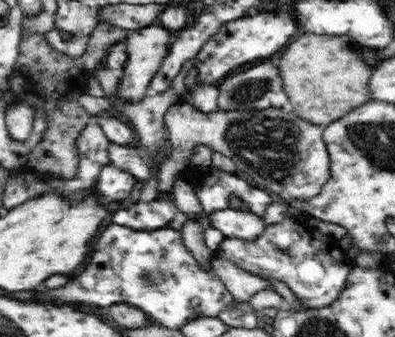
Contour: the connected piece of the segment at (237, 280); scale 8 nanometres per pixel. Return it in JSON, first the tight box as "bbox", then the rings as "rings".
{"bbox":[210,260,266,303],"rings":[[[211,260],[210,265],[228,291],[234,297],[234,301],[239,303],[249,302],[251,296],[264,290],[266,282],[259,280],[241,268],[236,268],[236,264],[228,264],[228,260]]]}

